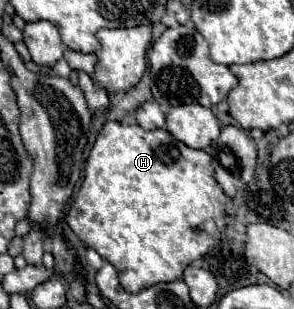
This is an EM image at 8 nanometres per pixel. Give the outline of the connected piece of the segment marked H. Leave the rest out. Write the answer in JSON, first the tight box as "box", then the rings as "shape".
{"box":[66,121,228,293],"shape":[[[106,121],[102,131],[98,133],[96,137],[96,143],[88,155],[88,161],[86,161],[86,177],[84,177],[84,183],[66,215],[66,223],[70,225],[70,229],[80,237],[80,241],[86,245],[86,247],[92,247],[94,251],[100,253],[102,259],[106,259],[108,263],[116,265],[116,271],[118,271],[118,277],[120,277],[120,285],[128,291],[128,293],[138,293],[146,287],[152,287],[156,283],[170,283],[170,281],[176,281],[182,277],[182,271],[196,259],[202,259],[206,253],[210,253],[218,241],[220,241],[220,235],[226,227],[226,203],[228,203],[228,195],[222,191],[222,187],[218,185],[218,181],[214,179],[214,167],[212,167],[212,157],[206,153],[206,151],[198,151],[198,149],[190,149],[188,145],[176,141],[170,137],[168,131],[164,129],[156,129],[152,133],[140,129],[138,125],[122,125],[122,123],[116,123],[116,121]]]}

